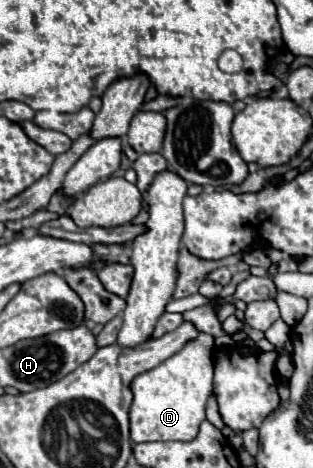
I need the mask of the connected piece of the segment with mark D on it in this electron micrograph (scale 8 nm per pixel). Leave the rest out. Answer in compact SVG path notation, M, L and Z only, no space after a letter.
M200 334L188 342L178 354L160 362L156 368L140 374L132 382L134 402L130 408L132 442L154 440L194 440L204 416L204 406L212 394L214 336Z

